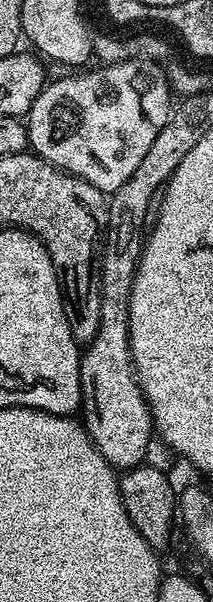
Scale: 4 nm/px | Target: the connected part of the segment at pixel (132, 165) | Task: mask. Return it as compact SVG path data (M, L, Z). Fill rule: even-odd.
M141 60L116 61L114 63L103 63L97 66L91 72L82 72L86 70L78 70L75 76L62 76L59 80L51 79L43 88L42 93L36 98L36 102L32 102L28 113L28 144L34 155L46 160L52 166L56 166L65 172L71 172L73 176L79 176L84 182L88 182L92 186L96 186L103 194L112 194L120 186L124 186L124 182L128 182L128 178L132 176L136 170L136 166L140 164L144 154L148 154L149 147L152 142L156 142L156 134L160 134L160 130L164 130L164 126L169 122L172 115L172 91L169 81L166 79L166 73L163 65L158 62L143 62Z

